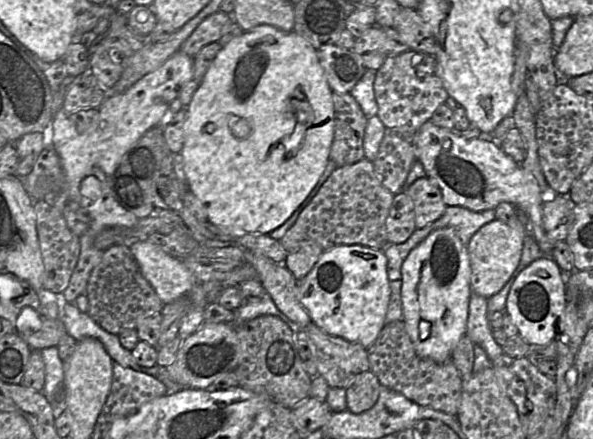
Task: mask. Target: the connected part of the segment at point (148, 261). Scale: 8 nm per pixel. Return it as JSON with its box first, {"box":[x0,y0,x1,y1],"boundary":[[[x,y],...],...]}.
{"box":[129,240,196,305],"boundary":[[[148,240],[129,245],[143,277],[150,283],[164,305],[186,294],[196,280],[182,260],[165,253]]]}

